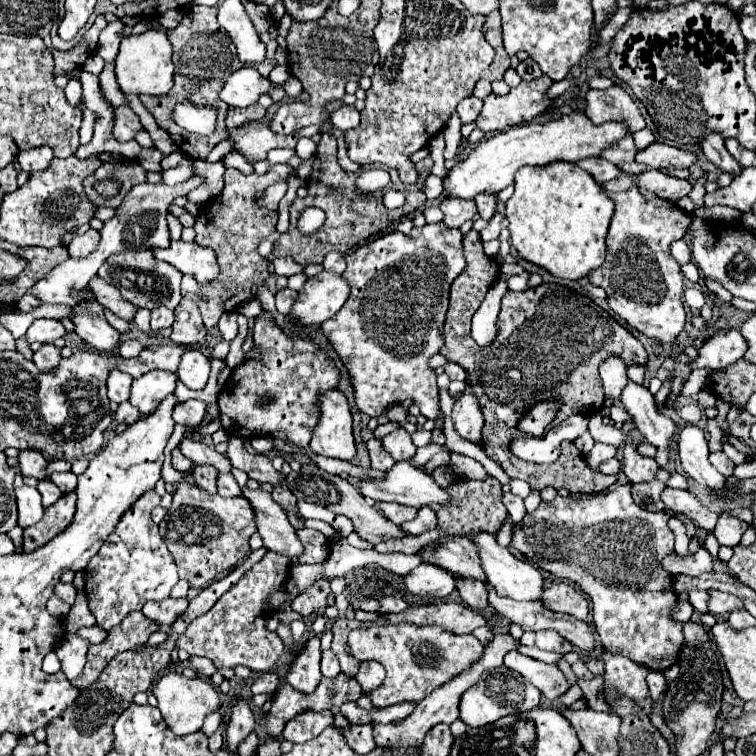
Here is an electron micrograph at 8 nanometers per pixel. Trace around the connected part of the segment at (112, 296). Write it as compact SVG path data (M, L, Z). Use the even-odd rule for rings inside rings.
M94 277L94 279L90 281L90 289L92 289L92 293L96 295L96 299L98 299L106 309L110 309L114 315L118 315L118 317L122 317L122 319L126 319L126 321L134 321L134 315L136 315L138 307L136 307L134 303L126 301L126 299L122 297L122 293L120 293L114 285L106 283L106 281L100 279L100 277Z

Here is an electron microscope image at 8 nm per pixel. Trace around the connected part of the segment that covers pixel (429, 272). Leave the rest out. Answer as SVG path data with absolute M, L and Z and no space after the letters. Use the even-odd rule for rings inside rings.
M434 223L434 225L424 225L420 229L412 229L410 235L402 235L400 231L394 231L394 233L388 233L384 237L378 237L376 241L372 243L366 243L358 249L352 249L348 255L346 255L346 271L342 273L342 277L348 279L350 283L350 297L348 301L342 305L342 309L330 317L330 321L324 321L322 323L322 331L324 335L328 337L328 341L334 345L334 349L338 351L340 359L344 361L344 365L348 367L350 375L352 375L352 385L354 385L354 395L356 395L356 405L362 413L370 415L370 417L380 417L386 409L402 403L402 401L412 401L420 407L420 413L428 419L436 419L438 415L438 387L436 387L436 371L428 365L428 359L436 353L440 353L440 347L442 347L442 325L444 325L444 317L446 317L446 311L448 311L448 295L450 295L450 285L452 281L464 271L466 267L466 259L464 259L464 253L462 253L462 231L460 229L450 229L448 225L444 223Z

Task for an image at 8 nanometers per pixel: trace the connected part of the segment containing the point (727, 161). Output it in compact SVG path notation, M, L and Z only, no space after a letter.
M710 133L702 143L700 143L704 155L716 163L722 171L730 171L734 175L738 175L742 171L742 167L734 161L734 157L728 153L726 145L724 145L724 137L722 133Z

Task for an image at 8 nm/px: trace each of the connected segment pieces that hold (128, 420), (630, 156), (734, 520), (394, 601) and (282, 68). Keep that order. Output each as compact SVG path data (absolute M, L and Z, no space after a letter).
M128 401L120 403L120 407L118 407L118 411L116 411L116 421L118 421L118 423L132 425L132 423L136 423L136 419L138 419L138 409L132 407Z
M626 135L626 139L614 143L606 151L602 151L602 157L608 159L608 161L612 161L612 163L632 163L636 155L638 155L638 149L634 145L632 135Z
M728 509L720 511L720 519L716 523L716 529L714 529L714 535L718 539L720 545L728 545L728 547L736 547L740 543L740 537L744 535L744 531L748 529L750 525L742 519L738 519L736 515L732 515Z
M386 597L380 601L380 613L402 613L410 607L410 603L406 603L404 599L398 597Z
M276 65L276 67L272 69L272 73L270 73L270 79L272 79L276 85L284 85L288 77L290 77L288 65Z

